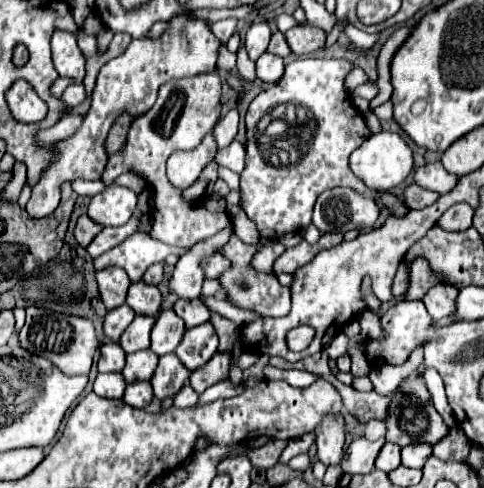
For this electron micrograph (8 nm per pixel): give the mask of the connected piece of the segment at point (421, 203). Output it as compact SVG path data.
M410 185L406 187L404 191L404 203L410 207L410 209L424 209L426 205L432 205L440 195L436 195L434 191L428 191L428 189L422 189L418 185Z

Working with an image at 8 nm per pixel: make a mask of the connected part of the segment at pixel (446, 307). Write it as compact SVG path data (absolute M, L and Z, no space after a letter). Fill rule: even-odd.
M436 285L424 295L422 301L424 301L424 305L426 305L432 319L444 319L446 315L450 315L450 311L454 311L456 295L458 295L456 287Z

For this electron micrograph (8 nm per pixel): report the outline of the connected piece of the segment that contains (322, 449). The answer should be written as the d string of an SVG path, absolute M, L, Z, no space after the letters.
M326 415L326 419L316 427L314 433L316 433L318 459L326 467L338 465L342 459L342 447L344 447L344 417Z

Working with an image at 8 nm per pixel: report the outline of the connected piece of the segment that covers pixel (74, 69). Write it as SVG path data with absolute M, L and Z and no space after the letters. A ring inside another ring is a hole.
M55 30L51 38L51 55L56 71L60 77L72 77L82 81L84 79L84 55L77 44L75 35L63 31Z

